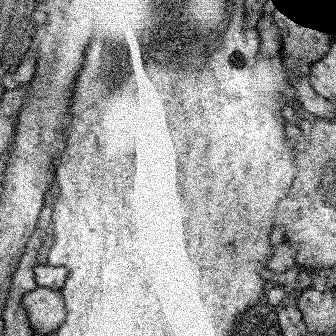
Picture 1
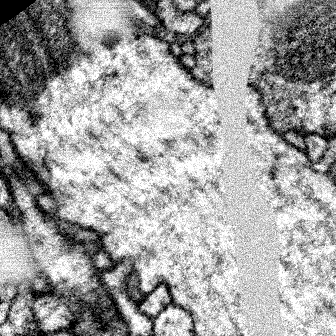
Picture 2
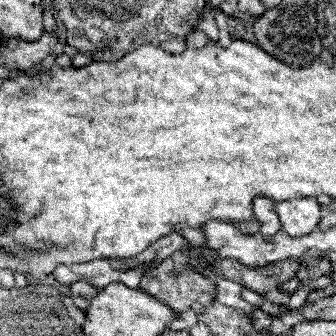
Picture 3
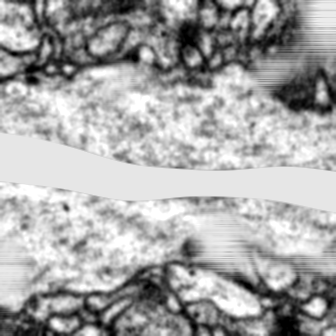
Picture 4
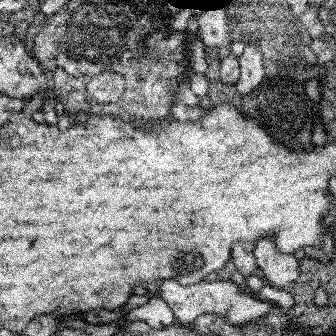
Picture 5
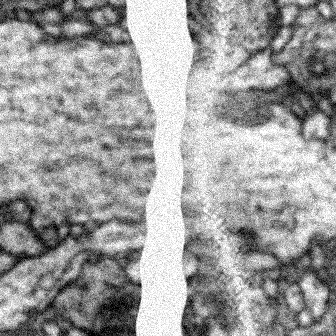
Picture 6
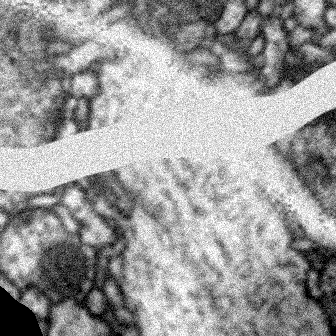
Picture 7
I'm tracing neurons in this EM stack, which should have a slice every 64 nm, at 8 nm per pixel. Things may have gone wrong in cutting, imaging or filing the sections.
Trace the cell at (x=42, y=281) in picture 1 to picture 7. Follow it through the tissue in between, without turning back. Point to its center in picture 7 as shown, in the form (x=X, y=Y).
(x=84, y=84)

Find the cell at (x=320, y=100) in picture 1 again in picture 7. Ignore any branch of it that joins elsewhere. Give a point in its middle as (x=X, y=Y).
(x=335, y=276)

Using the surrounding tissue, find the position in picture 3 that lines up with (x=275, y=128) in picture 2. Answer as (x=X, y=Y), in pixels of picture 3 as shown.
(x=174, y=45)

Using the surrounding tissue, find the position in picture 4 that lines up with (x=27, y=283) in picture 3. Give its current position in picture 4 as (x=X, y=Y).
(x=2, y=313)

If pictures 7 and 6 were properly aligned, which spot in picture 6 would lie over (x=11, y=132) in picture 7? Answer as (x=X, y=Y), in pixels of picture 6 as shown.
(x=311, y=39)

